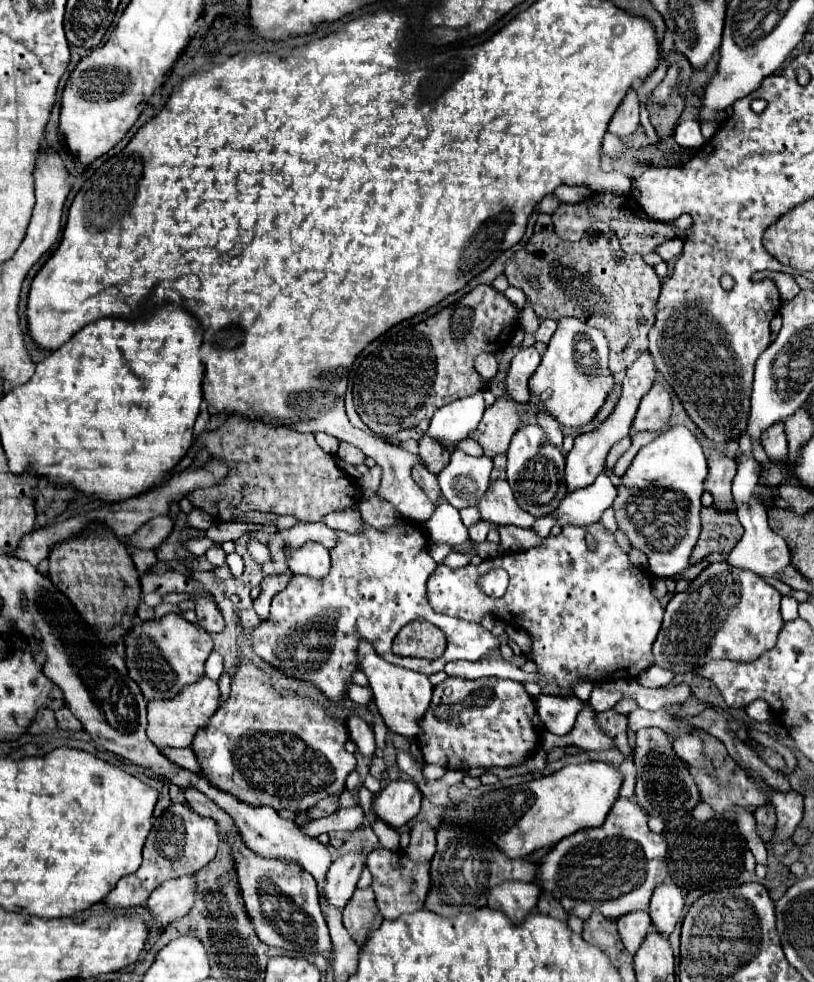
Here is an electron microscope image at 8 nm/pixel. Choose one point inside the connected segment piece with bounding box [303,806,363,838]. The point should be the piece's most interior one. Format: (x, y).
(345, 818)

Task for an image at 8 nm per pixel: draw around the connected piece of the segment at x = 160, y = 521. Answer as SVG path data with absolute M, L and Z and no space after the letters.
M157 516L153 520L149 520L145 526L141 526L141 530L137 530L133 536L129 536L125 542L133 542L135 546L143 548L143 550L151 550L155 546L159 546L173 530L173 518L171 516Z

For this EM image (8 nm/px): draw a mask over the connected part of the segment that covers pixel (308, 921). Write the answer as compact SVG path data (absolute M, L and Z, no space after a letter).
M185 788L187 804L201 816L215 818L217 826L221 826L221 834L227 836L227 842L235 856L235 866L239 874L239 886L245 902L245 910L255 926L259 940L267 946L279 946L285 950L295 950L301 954L323 954L331 950L327 922L319 908L317 886L311 874L305 874L293 862L281 862L275 858L263 858L251 852L239 840L239 830L235 828L233 820L227 812L223 812L213 800L209 800L197 788Z

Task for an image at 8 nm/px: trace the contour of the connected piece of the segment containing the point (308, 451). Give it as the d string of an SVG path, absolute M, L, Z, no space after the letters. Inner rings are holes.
M231 414L225 426L215 434L197 436L193 450L195 454L207 450L229 468L227 476L217 486L197 488L187 494L193 508L207 512L215 522L229 522L233 516L251 510L281 516L289 514L301 522L317 522L337 508L351 506L357 498L355 482L337 468L335 458L315 442L313 434L289 430L285 424L269 426L263 420Z

